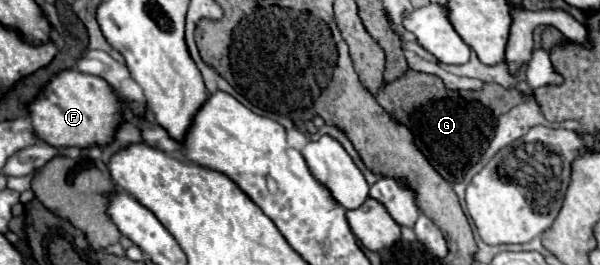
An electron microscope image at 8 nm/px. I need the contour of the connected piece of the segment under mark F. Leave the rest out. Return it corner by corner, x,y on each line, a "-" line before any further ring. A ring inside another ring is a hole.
78,70
58,72
44,90
26,104
34,134
56,148
86,148
108,144
120,124
120,104
106,80

